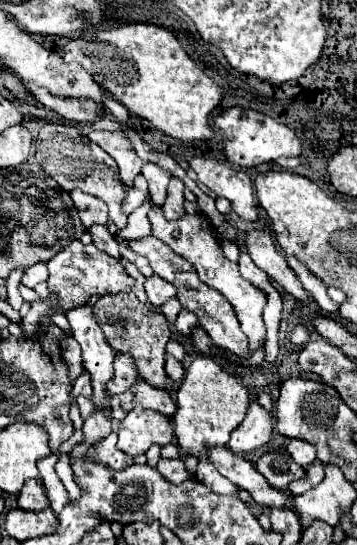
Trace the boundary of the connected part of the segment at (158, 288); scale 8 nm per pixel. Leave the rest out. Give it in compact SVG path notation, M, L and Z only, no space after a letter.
M153 274L151 278L147 278L145 292L147 292L147 298L149 298L149 302L153 306L161 306L165 300L169 300L169 298L173 298L177 294L177 290L167 280L163 280L157 274Z

